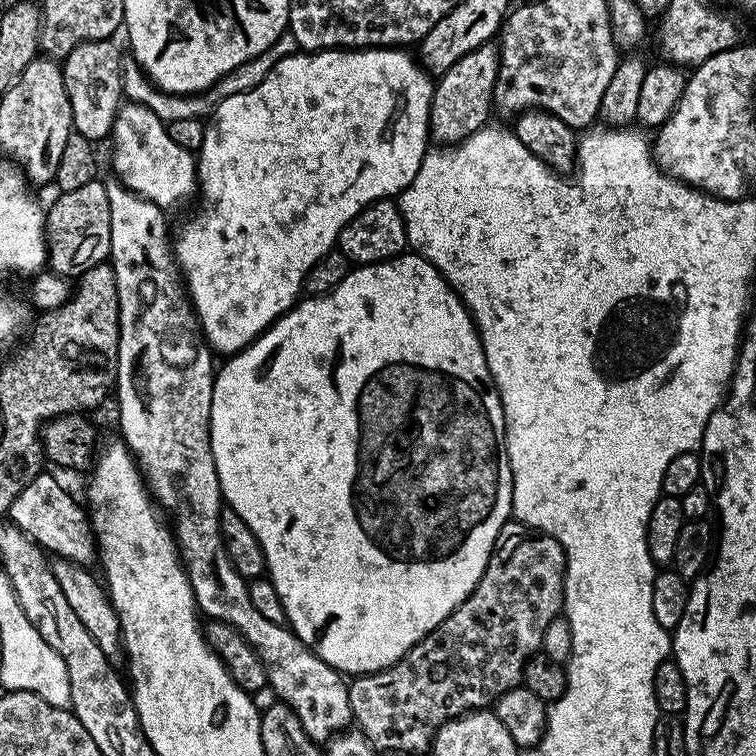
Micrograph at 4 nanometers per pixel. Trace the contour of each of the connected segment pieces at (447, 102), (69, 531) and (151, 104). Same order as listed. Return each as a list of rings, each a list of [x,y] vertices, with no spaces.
[[[489,42],[458,58],[450,70],[439,73],[432,90],[432,105],[428,115],[430,136],[437,145],[458,144],[489,123],[488,115],[494,112],[492,91],[499,69],[500,49],[495,43]]]
[[[41,470],[30,483],[24,485],[6,516],[53,557],[73,560],[85,566],[97,559],[96,537],[92,535],[92,525],[81,501],[79,504],[48,470]]]
[[[285,31],[283,35],[276,40],[272,48],[267,48],[263,54],[256,56],[252,60],[248,60],[242,66],[238,66],[234,71],[227,72],[219,82],[213,84],[208,94],[193,94],[191,96],[173,96],[171,92],[161,92],[156,85],[148,79],[140,70],[139,64],[132,62],[123,69],[122,72],[122,92],[129,101],[144,104],[150,110],[154,110],[154,114],[162,121],[173,120],[174,118],[204,118],[213,111],[214,105],[220,104],[226,98],[230,98],[234,94],[242,94],[246,90],[250,90],[254,86],[258,86],[264,80],[266,74],[273,66],[282,58],[293,56],[299,51],[297,39],[294,38],[292,32]]]

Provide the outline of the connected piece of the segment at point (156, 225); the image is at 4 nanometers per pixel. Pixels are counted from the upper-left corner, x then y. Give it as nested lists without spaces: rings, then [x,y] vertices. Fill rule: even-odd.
[[[119,182],[105,183],[104,189],[106,190],[106,198],[110,198],[110,250],[108,255],[114,270],[116,289],[118,290],[118,306],[120,307],[120,341],[118,342],[118,366],[116,367],[114,400],[116,396],[116,404],[120,407],[120,432],[124,435],[121,436],[123,443],[127,444],[129,452],[132,453],[148,485],[148,491],[152,499],[163,509],[167,519],[170,521],[170,527],[176,537],[176,546],[180,549],[180,563],[184,565],[184,573],[188,576],[188,581],[192,587],[197,609],[208,620],[221,620],[230,626],[234,626],[238,630],[238,634],[242,634],[242,638],[246,638],[246,642],[258,654],[258,658],[262,658],[262,666],[266,666],[268,688],[270,692],[276,695],[273,697],[279,703],[290,706],[290,710],[294,710],[294,714],[298,714],[298,722],[302,722],[302,728],[306,730],[306,734],[310,734],[310,738],[315,744],[327,745],[333,736],[340,735],[353,723],[350,698],[348,697],[348,684],[345,677],[337,672],[335,668],[331,668],[326,662],[322,662],[322,658],[318,658],[318,654],[311,652],[292,633],[291,628],[278,622],[270,622],[265,616],[258,614],[258,609],[254,607],[254,602],[250,602],[249,581],[244,580],[238,574],[234,562],[230,562],[224,539],[220,533],[222,497],[220,495],[220,479],[218,478],[218,470],[216,469],[212,443],[210,442],[210,406],[212,405],[212,381],[214,379],[212,356],[214,357],[214,352],[213,349],[209,348],[207,340],[204,339],[204,333],[200,331],[200,322],[196,319],[195,312],[192,311],[192,301],[188,298],[184,281],[176,263],[174,248],[170,243],[170,232],[168,236],[168,224],[164,221],[164,216],[166,216],[165,209],[159,208],[154,202],[142,199],[137,192],[130,191],[125,184]]]

